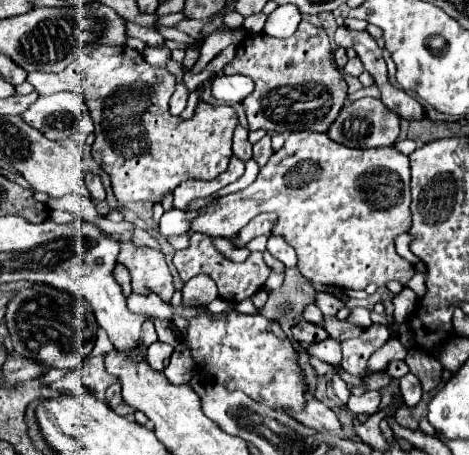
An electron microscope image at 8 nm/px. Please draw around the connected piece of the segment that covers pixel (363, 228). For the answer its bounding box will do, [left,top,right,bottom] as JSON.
[191,132,415,290]

